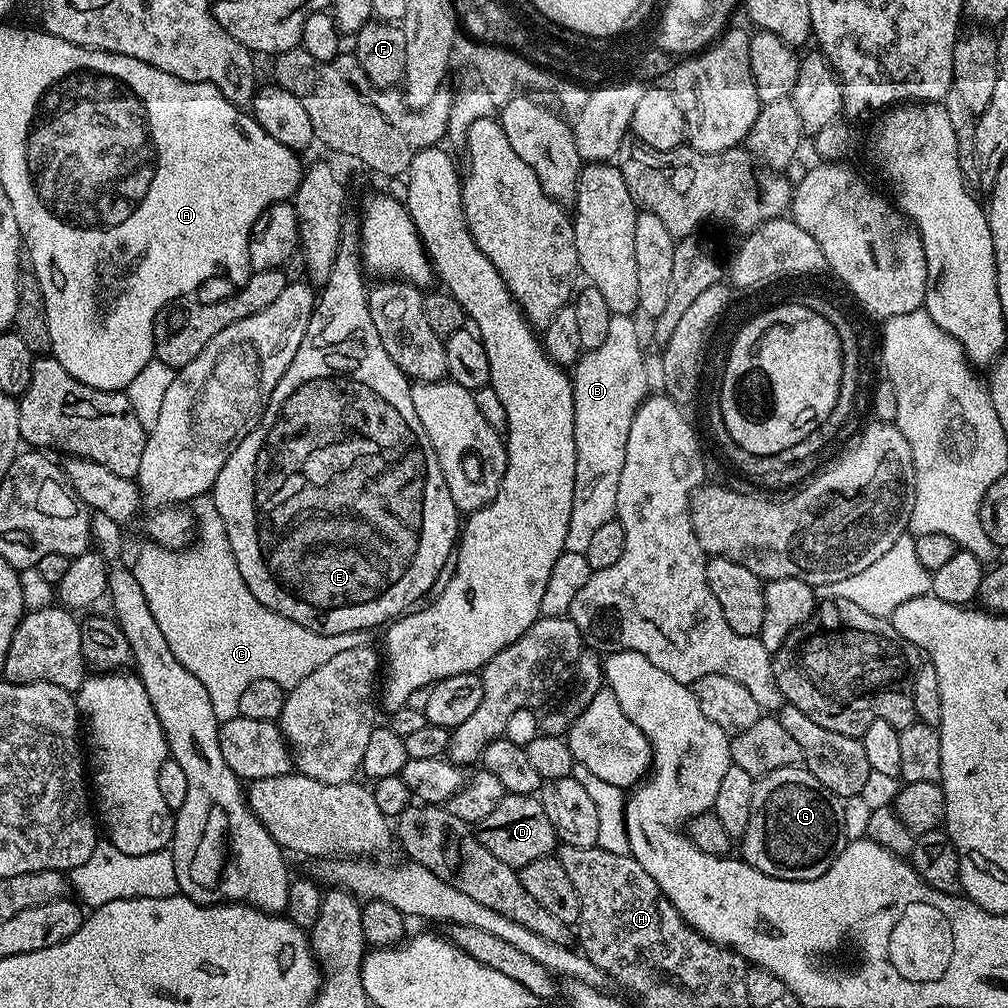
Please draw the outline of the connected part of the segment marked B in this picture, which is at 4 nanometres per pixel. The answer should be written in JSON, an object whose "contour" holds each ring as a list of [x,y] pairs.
{"contour":[[[612,315],[602,346],[587,349],[576,369],[570,372],[574,390],[576,473],[570,526],[566,526],[566,552],[583,552],[588,539],[603,524],[617,519],[621,507],[618,482],[622,478],[622,462],[626,462],[630,422],[634,422],[638,406],[650,392],[644,365],[646,349],[640,345],[640,328],[634,321],[632,316]]]}

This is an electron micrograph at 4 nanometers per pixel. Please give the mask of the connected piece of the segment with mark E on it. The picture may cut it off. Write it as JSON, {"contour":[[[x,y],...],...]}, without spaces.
{"contour":[[[348,214],[344,217],[334,270],[319,289],[310,326],[306,326],[306,338],[302,338],[302,346],[298,346],[294,362],[290,362],[286,374],[282,374],[282,382],[274,386],[274,394],[258,426],[236,447],[234,454],[230,454],[210,493],[218,506],[218,514],[222,514],[222,522],[226,522],[226,538],[230,538],[230,550],[234,550],[238,570],[246,586],[250,586],[250,594],[254,594],[254,598],[258,598],[262,606],[290,618],[290,622],[298,622],[298,626],[302,626],[307,632],[317,632],[323,636],[363,633],[364,628],[387,625],[409,611],[415,605],[412,604],[415,600],[423,601],[423,596],[437,587],[441,579],[440,571],[449,567],[458,544],[458,533],[462,528],[461,513],[454,506],[454,498],[450,498],[450,490],[442,478],[434,446],[430,446],[430,438],[426,438],[426,430],[422,430],[422,422],[418,422],[412,384],[404,372],[394,366],[394,358],[386,354],[386,346],[382,346],[378,330],[374,330],[364,276],[366,277],[366,272],[360,258],[360,226],[357,217]]]}

